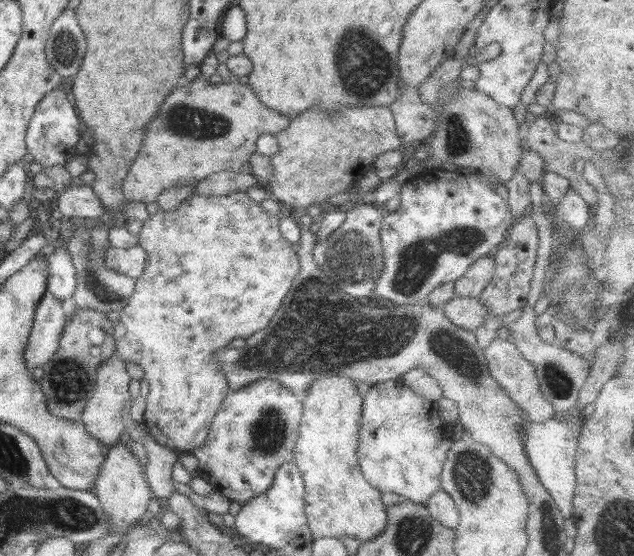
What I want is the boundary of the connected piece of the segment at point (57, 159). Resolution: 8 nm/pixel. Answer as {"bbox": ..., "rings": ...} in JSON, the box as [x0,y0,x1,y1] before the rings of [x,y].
{"bbox":[26,89,83,168],"rings":[[[53,89],[40,100],[35,107],[33,116],[26,131],[26,147],[33,160],[42,168],[65,166],[83,147],[81,132],[83,127],[78,117],[78,111],[65,100],[66,94],[61,90]]]}

